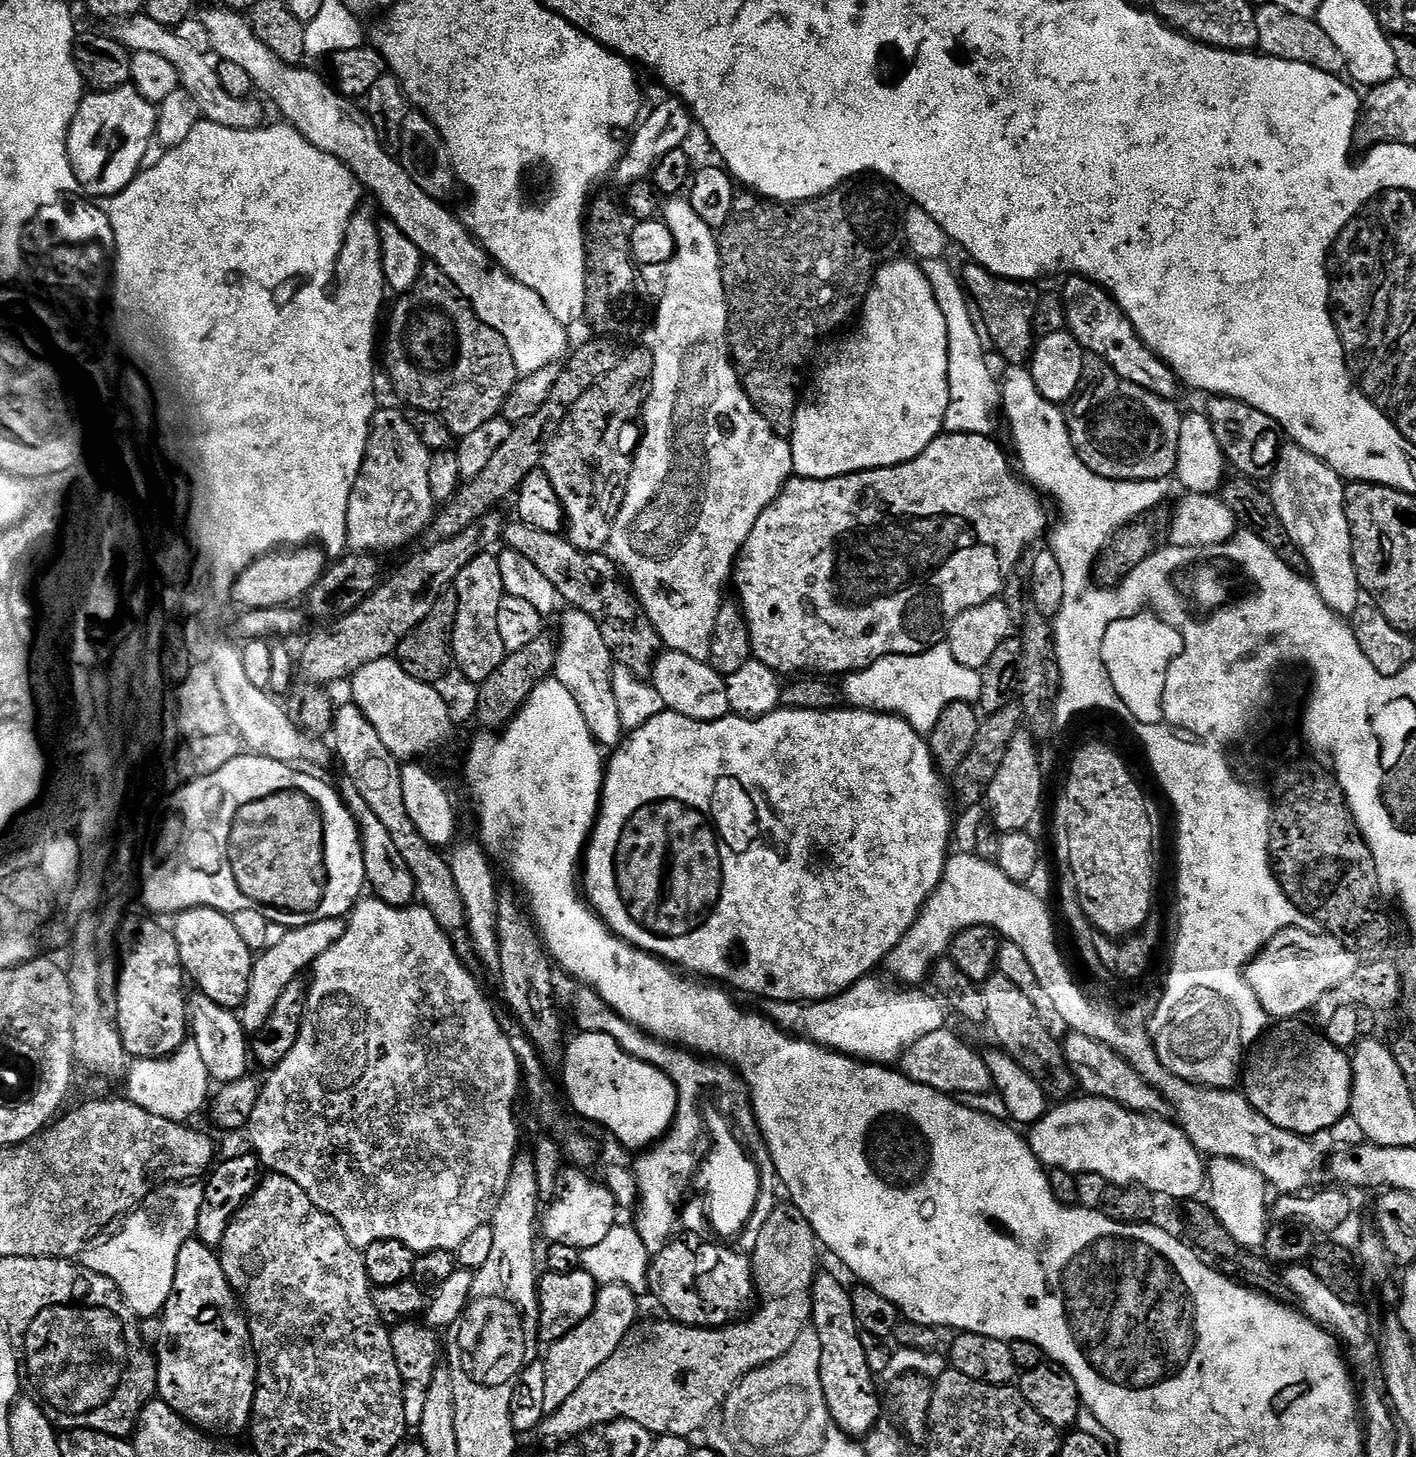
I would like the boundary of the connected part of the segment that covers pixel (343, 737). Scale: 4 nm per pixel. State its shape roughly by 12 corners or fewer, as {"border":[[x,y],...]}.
{"border":[[355,703],[335,717],[357,791],[390,831],[421,903],[452,936],[468,910],[412,818],[402,761]]}

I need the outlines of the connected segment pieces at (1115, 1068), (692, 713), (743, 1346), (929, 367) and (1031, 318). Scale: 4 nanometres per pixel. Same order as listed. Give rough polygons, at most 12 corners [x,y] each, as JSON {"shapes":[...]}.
{"shapes":[[[1080,1032],[1064,1058],[1087,1095],[1143,1116],[1166,1101],[1110,1046]],[[665,651],[652,684],[695,721],[731,713],[727,681],[707,661]],[[773,1214],[758,1307],[662,1325],[545,1419],[552,1440],[616,1420],[692,1438],[812,1324],[822,1245]],[[915,259],[796,410],[792,466],[920,456],[951,406],[948,328]],[[968,262],[962,283],[991,347],[1027,365],[1042,296]]]}

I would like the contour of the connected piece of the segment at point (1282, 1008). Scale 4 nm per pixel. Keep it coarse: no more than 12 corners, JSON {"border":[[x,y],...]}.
{"border":[[1286,928],[1252,960],[1269,1017],[1311,1013],[1356,976],[1333,936]]}

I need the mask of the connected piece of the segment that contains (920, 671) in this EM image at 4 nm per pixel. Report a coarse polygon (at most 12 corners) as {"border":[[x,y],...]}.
{"border":[[887,656],[853,672],[855,709],[935,733],[984,692],[979,671],[936,656]]}

